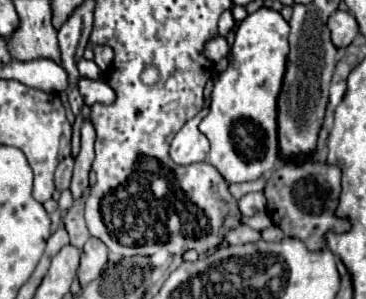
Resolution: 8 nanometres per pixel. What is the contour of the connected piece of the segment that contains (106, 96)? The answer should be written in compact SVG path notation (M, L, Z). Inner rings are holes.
M79 79L79 89L81 89L81 97L83 97L85 105L89 105L89 107L95 103L111 105L115 101L115 91L103 81Z

